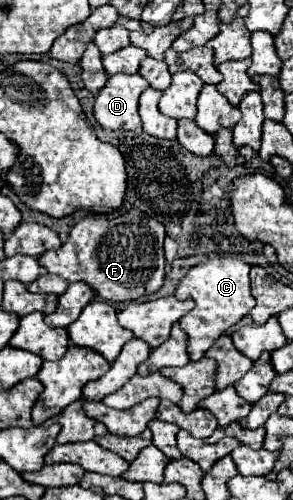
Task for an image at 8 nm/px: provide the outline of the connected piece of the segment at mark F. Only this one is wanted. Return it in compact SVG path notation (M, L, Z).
M130 209L118 217L112 217L112 219L84 217L72 227L68 241L60 249L46 251L40 255L38 261L42 267L46 267L48 273L42 275L40 279L36 279L34 283L30 283L28 291L62 295L70 283L84 281L106 301L132 301L132 299L138 299L142 295L150 295L154 291L158 291L164 283L164 265L166 265L164 249L162 249L164 237L166 237L164 225L140 209Z

